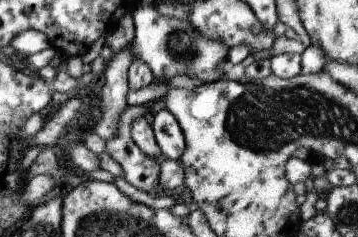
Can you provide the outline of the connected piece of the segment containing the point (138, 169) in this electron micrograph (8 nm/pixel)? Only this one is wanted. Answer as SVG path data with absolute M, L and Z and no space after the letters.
M132 105L127 107L119 118L117 136L106 142L106 152L119 163L126 174L125 180L143 192L155 194L161 191L159 188L159 162L143 154L139 146L131 136L131 124L139 113L143 113L141 107Z

